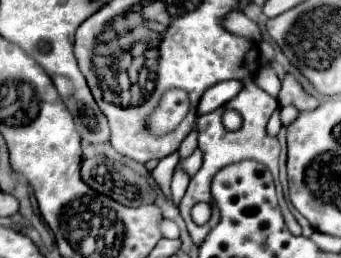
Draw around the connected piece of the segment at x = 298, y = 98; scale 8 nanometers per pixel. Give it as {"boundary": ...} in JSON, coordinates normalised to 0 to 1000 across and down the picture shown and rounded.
{"boundary":[[[839,279],[833,310],[827,310],[827,349],[821,349],[821,364],[815,364],[815,395],[821,395],[827,411],[862,403],[880,434],[886,434],[886,426],[921,426],[927,411],[938,411],[938,388],[921,380],[921,372],[909,372],[909,364],[880,333],[880,318],[868,310],[868,295],[850,287],[850,279]]]}

